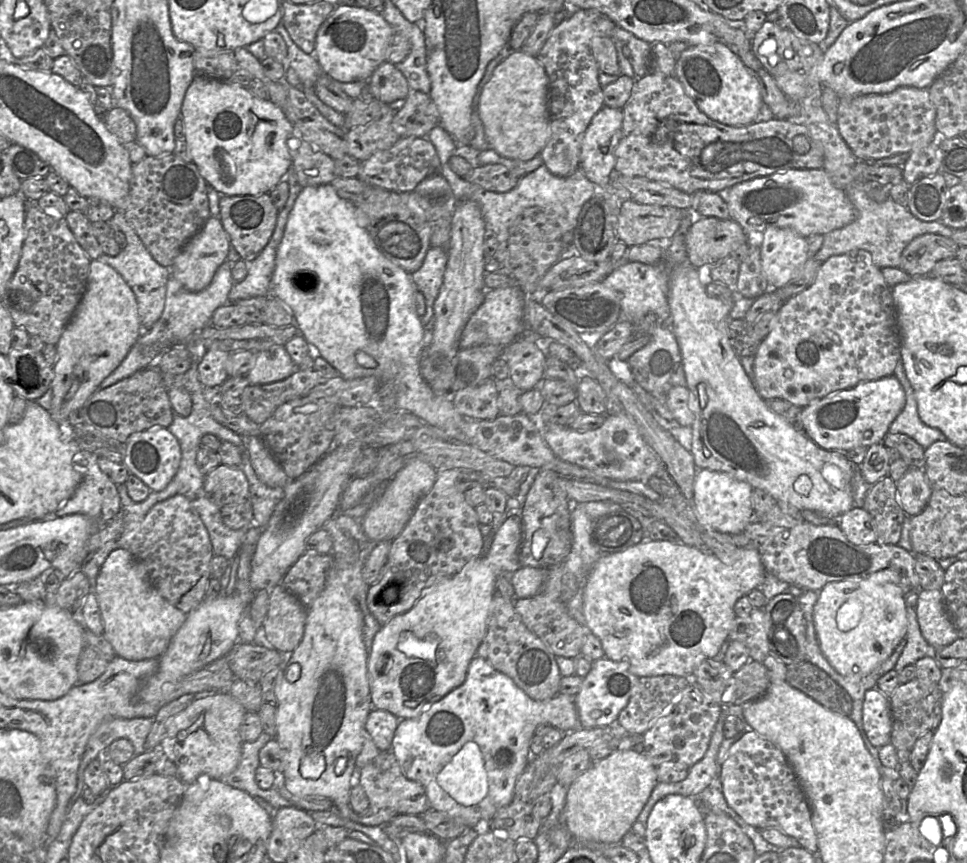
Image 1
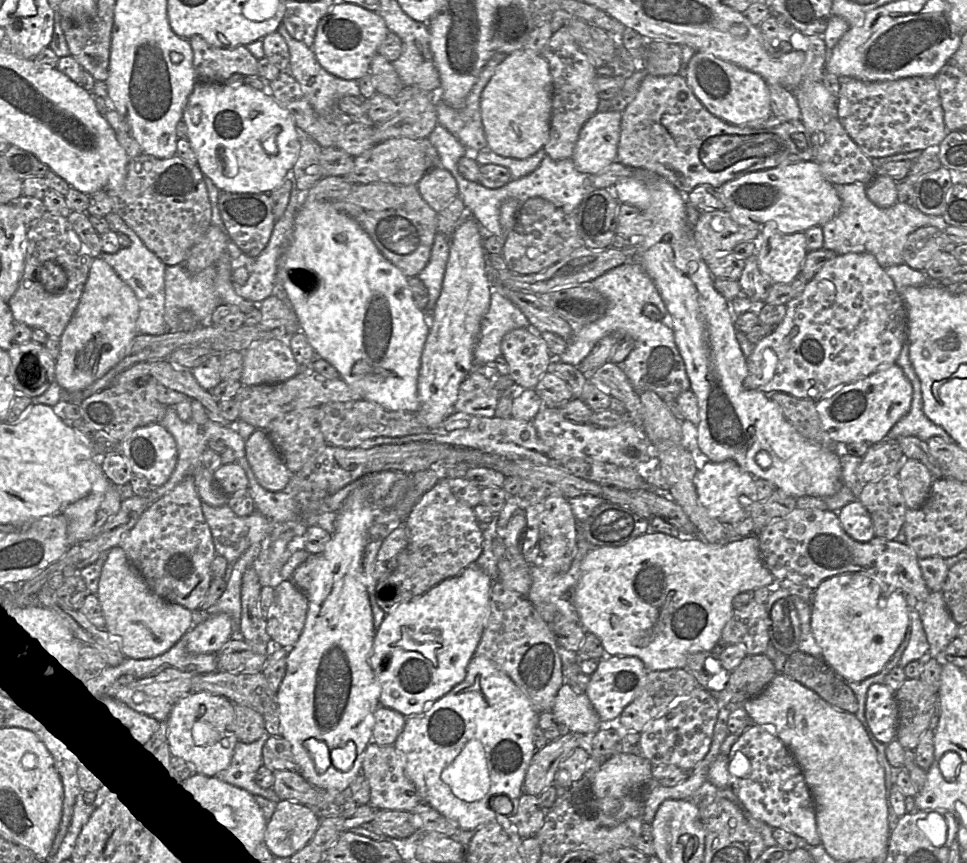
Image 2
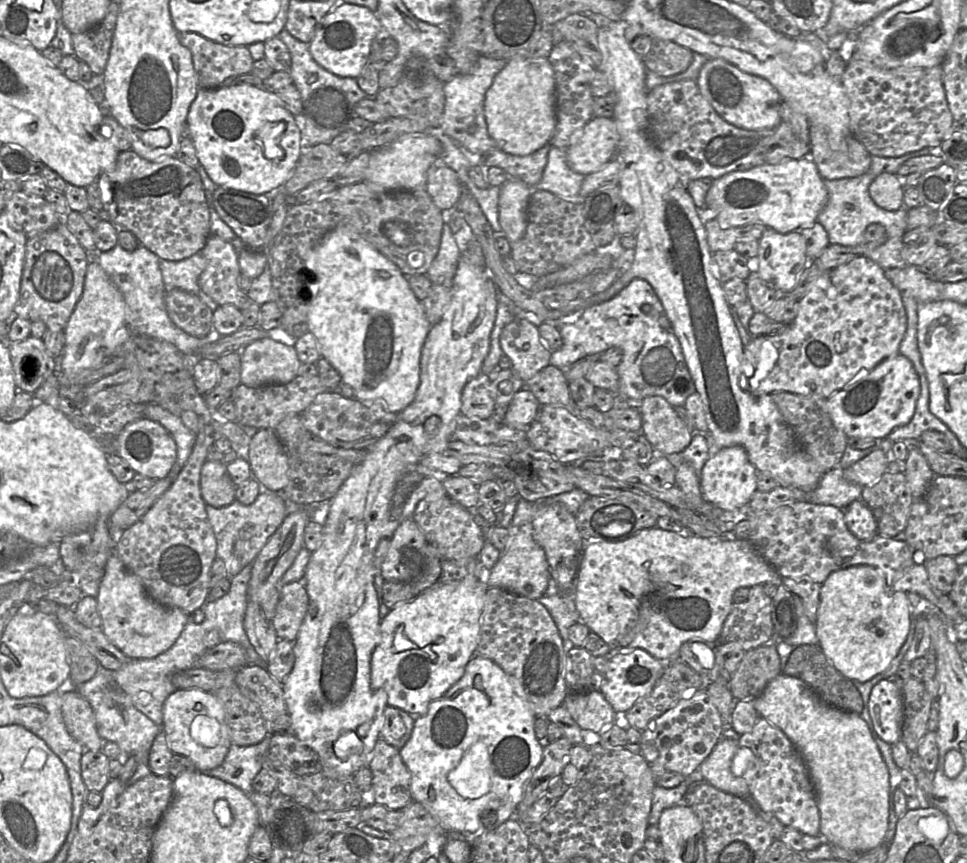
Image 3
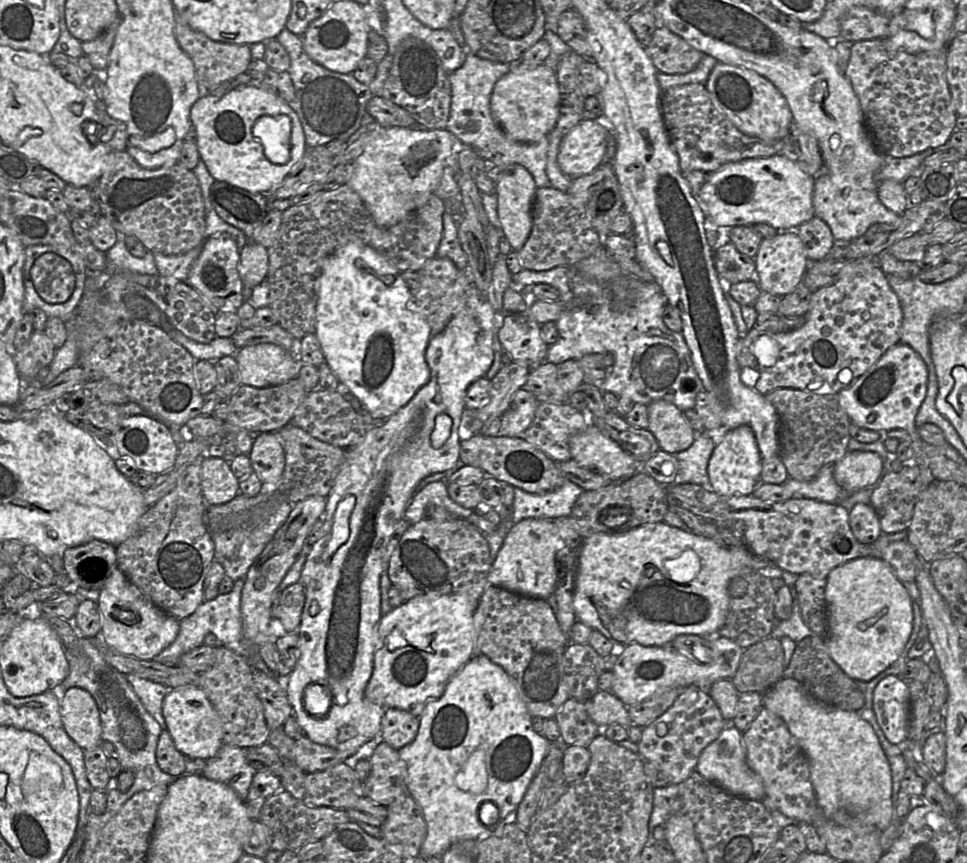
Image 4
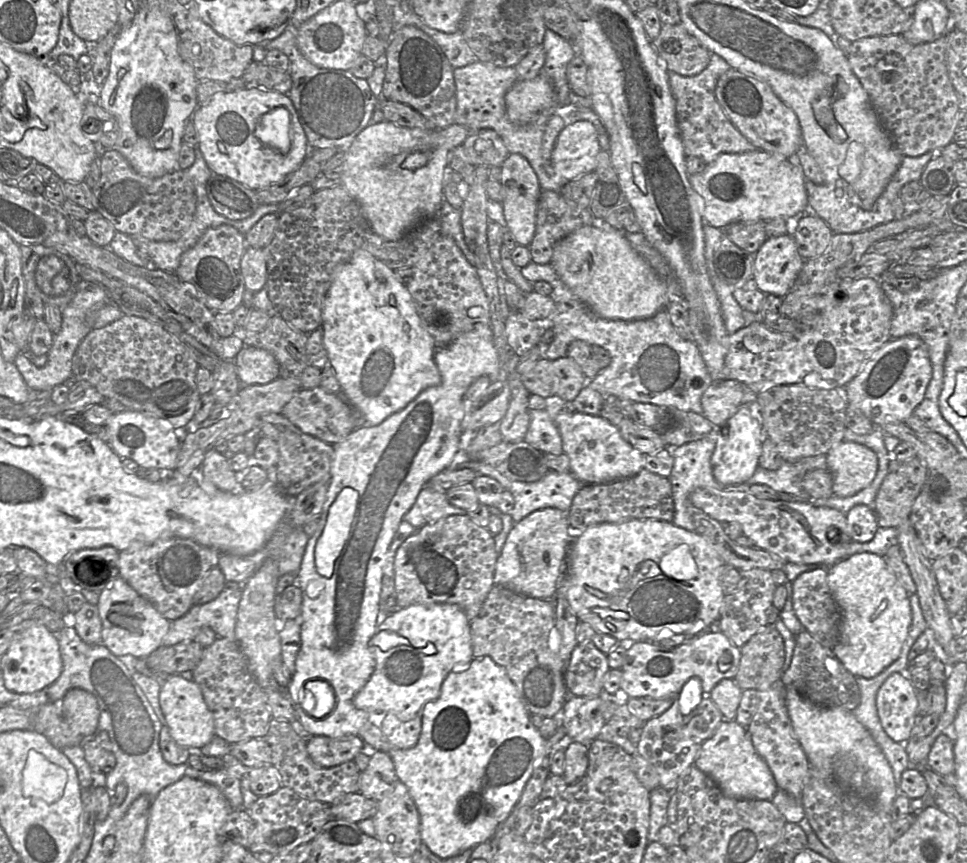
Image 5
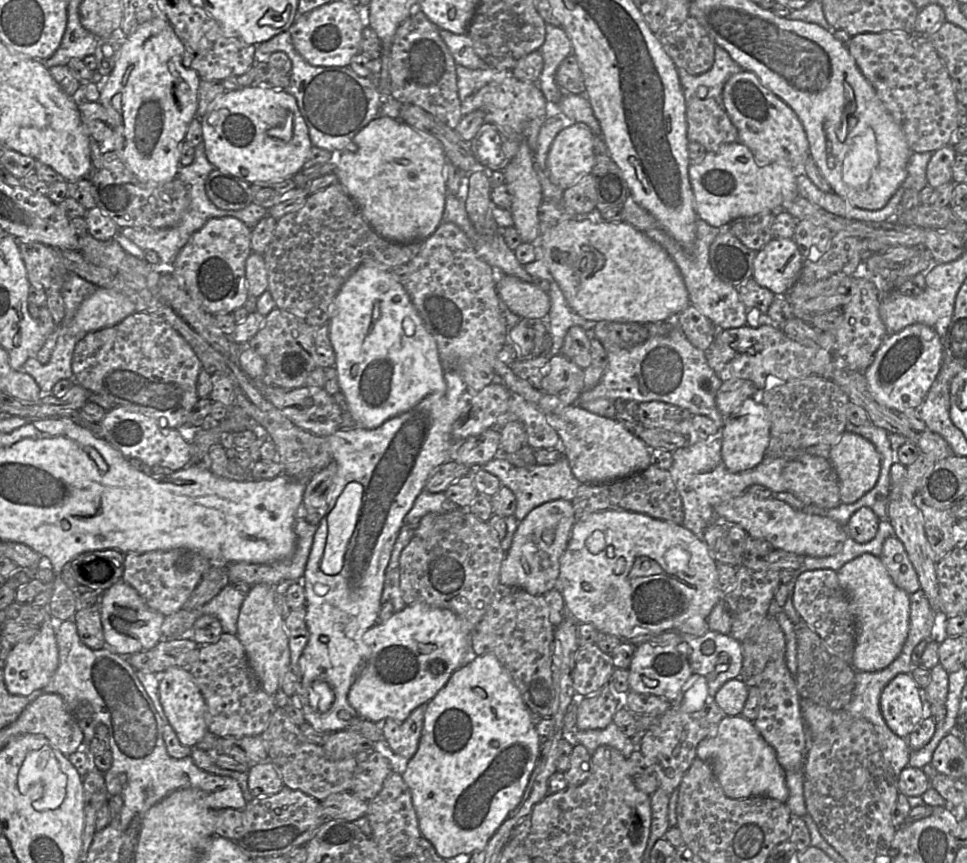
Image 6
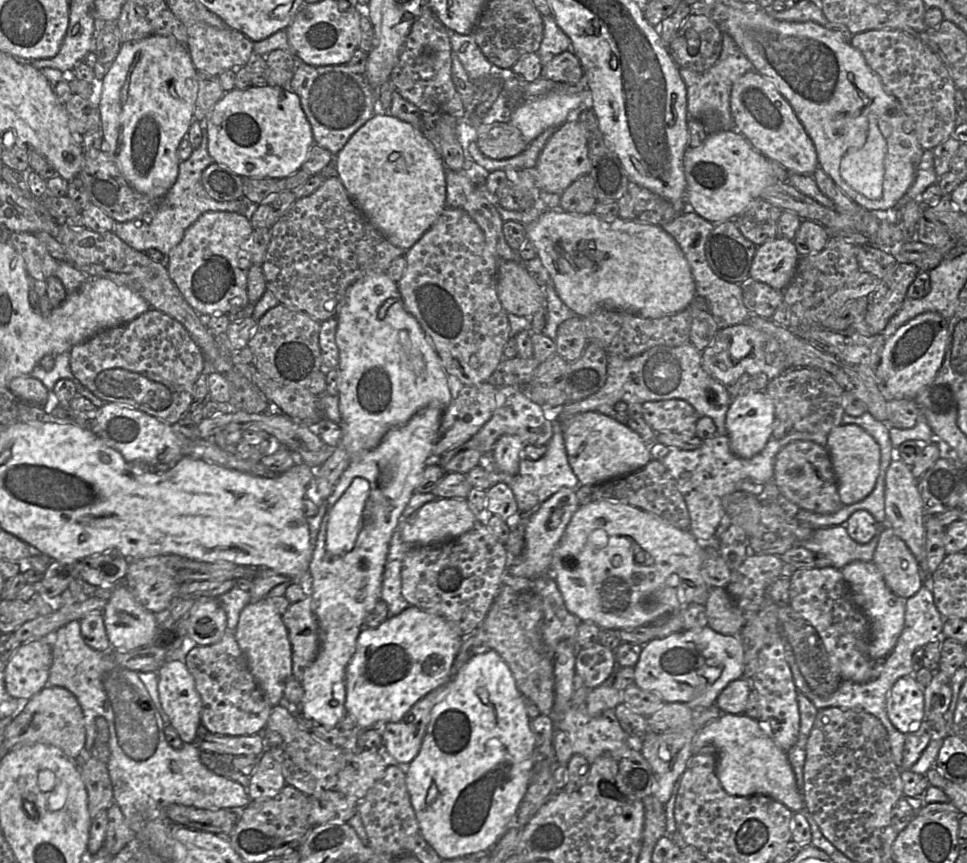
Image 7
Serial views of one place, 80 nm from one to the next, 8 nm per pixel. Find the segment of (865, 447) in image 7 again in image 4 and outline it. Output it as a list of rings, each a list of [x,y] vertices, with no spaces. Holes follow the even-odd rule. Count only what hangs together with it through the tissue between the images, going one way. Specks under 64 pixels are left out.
[[[847,452],[834,464],[834,478],[847,492],[856,492],[876,483],[882,468],[882,458],[876,452]]]

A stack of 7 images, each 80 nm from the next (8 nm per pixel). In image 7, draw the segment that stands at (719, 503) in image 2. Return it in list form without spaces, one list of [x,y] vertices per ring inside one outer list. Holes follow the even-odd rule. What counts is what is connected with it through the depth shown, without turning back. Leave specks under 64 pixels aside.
[[[765,391],[734,398],[726,417],[732,452],[745,459],[761,452],[772,437],[775,418],[774,403]]]

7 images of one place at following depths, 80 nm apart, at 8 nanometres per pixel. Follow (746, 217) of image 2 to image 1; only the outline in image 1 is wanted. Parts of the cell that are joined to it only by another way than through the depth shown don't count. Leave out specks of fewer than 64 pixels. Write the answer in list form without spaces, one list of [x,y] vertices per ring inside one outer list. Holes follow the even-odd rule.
[[[824,168],[790,169],[782,173],[744,181],[718,193],[728,204],[730,218],[741,225],[748,238],[756,238],[759,236],[758,232],[765,231],[769,226],[789,228],[806,238],[813,234],[825,235],[850,224],[857,216],[856,209],[845,190],[833,183]]]

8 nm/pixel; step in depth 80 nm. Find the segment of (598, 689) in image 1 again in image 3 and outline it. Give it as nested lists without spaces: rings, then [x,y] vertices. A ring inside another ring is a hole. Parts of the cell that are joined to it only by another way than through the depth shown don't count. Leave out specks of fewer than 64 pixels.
[[[641,648],[633,649],[626,654],[617,653],[609,659],[599,691],[604,695],[616,714],[623,715],[638,699],[650,693],[662,675],[666,662],[654,658]]]

